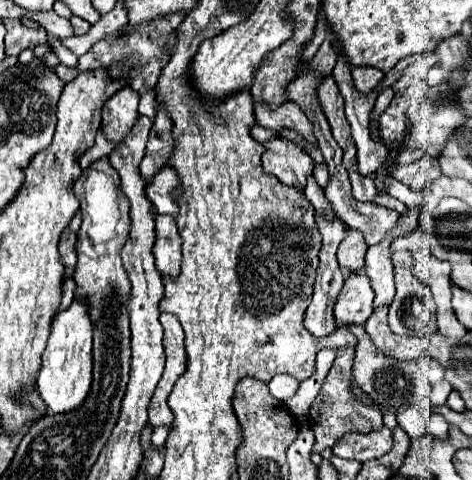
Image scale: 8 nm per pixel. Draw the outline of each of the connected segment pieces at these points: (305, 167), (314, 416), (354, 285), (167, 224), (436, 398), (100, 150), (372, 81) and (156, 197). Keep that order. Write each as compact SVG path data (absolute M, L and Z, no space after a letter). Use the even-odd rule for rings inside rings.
M269 139L263 143L261 163L265 173L275 175L285 185L305 189L305 179L313 171L311 157L287 139Z
M339 347L337 349L337 357L333 361L333 367L331 367L329 375L325 377L323 387L309 409L309 425L315 433L313 451L317 451L317 453L327 449L327 447L333 447L345 433L369 433L369 431L377 431L383 427L381 411L357 403L353 399L353 395L349 393L349 385L353 381L353 377L351 377L353 353L355 353L353 347Z
M363 271L347 275L333 311L337 325L363 325L369 319L373 313L373 287Z
M157 215L157 237L153 245L155 267L159 275L177 279L181 273L181 235L175 225L175 219Z
M443 379L440 383L432 385L432 392L430 395L430 403L432 406L444 405L447 401L449 394L452 391L451 384Z
M99 127L93 147L89 147L89 149L79 157L79 165L81 165L81 169L87 169L93 161L97 161L97 159L101 159L101 157L107 157L113 149L115 149L115 143L109 141L107 135L103 133L103 127Z
M353 67L351 73L353 73L353 79L355 79L355 87L361 93L369 93L383 79L383 71L377 69L377 67Z
M165 167L161 173L157 173L157 177L153 177L151 185L147 187L147 195L155 205L157 213L167 213L171 217L177 217L179 207L173 197L173 191L179 187L179 183L181 183L179 175L171 167Z

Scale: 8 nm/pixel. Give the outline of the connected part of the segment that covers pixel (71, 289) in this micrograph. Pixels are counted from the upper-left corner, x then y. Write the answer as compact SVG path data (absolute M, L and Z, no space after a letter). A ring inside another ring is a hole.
M67 277L63 281L63 301L61 301L61 309L69 307L69 301L75 297L75 281L71 277Z

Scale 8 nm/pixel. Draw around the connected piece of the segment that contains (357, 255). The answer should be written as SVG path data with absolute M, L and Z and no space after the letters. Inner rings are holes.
M349 229L345 241L341 241L339 251L337 251L337 259L339 259L341 269L345 273L361 271L365 251L367 251L367 245L365 245L365 239L363 239L363 233L357 231L357 229ZM351 231L355 231L355 233L351 233Z

